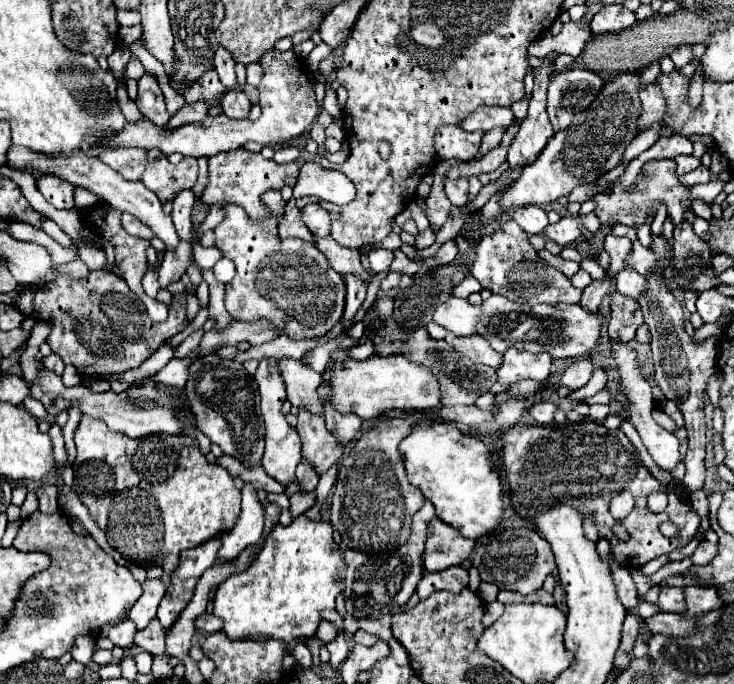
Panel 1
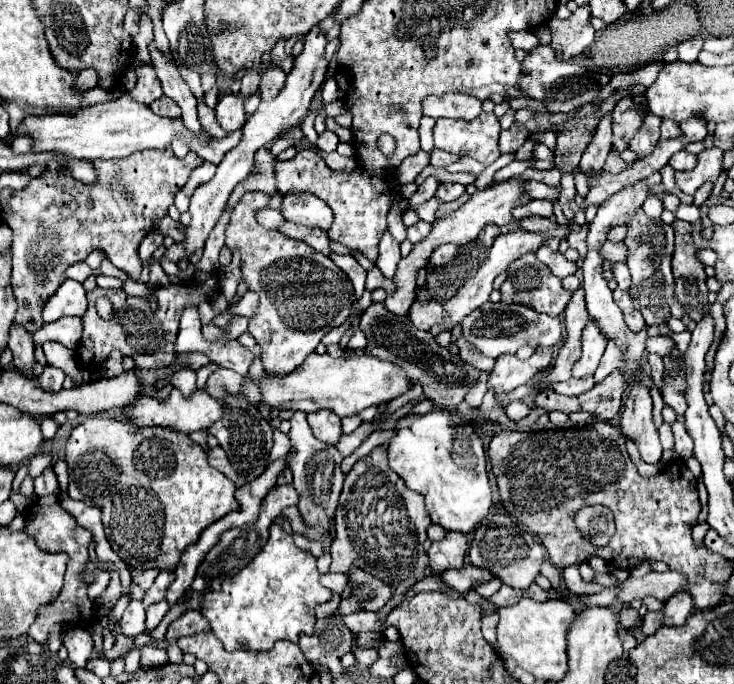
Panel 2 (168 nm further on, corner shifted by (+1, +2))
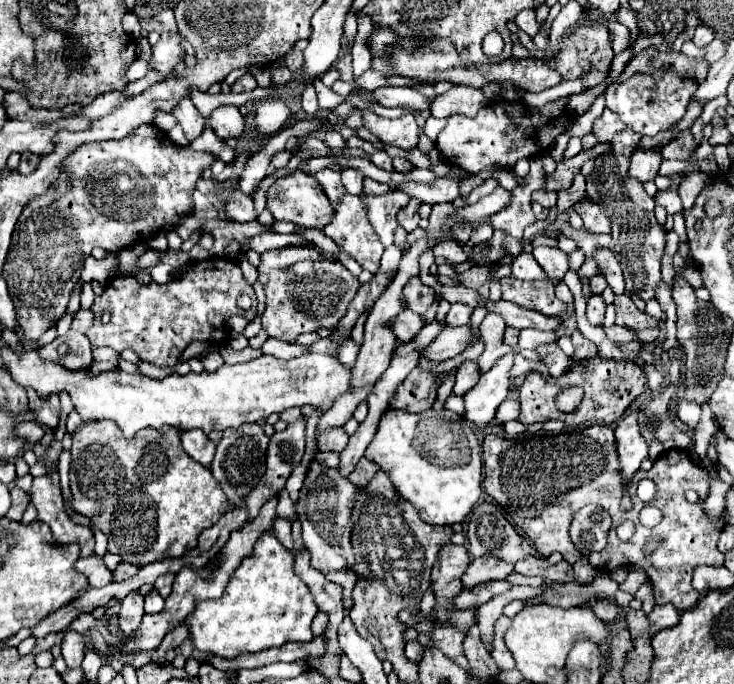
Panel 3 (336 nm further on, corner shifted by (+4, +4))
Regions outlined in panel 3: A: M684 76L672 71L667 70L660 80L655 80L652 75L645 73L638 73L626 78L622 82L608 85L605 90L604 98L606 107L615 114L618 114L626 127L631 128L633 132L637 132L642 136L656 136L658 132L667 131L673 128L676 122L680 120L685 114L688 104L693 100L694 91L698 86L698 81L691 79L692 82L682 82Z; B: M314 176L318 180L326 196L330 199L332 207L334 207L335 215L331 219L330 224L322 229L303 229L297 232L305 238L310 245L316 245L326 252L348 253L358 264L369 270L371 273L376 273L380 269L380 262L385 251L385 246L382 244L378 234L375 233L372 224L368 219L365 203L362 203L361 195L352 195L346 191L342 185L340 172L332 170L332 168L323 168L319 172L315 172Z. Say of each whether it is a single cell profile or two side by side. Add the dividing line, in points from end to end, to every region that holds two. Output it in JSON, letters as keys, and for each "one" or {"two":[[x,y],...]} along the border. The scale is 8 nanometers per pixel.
{"A":"one","B":{"two":[[323,230],[333,239],[343,250]]}}

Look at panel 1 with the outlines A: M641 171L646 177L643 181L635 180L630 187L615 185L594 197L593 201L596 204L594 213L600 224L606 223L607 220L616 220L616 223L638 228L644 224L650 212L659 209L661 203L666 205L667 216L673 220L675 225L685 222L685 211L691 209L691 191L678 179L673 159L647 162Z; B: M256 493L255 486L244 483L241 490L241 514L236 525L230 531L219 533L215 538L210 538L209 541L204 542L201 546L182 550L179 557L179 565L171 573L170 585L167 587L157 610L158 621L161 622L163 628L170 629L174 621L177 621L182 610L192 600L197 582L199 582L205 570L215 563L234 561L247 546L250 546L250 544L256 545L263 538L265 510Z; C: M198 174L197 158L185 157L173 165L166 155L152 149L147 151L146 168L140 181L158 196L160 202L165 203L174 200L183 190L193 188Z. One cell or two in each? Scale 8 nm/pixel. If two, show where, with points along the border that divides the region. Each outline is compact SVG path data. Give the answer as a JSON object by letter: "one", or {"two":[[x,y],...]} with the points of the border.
{"A":"one","B":{"two":[[223,533],[221,545],[216,555],[217,562]]},"C":"one"}

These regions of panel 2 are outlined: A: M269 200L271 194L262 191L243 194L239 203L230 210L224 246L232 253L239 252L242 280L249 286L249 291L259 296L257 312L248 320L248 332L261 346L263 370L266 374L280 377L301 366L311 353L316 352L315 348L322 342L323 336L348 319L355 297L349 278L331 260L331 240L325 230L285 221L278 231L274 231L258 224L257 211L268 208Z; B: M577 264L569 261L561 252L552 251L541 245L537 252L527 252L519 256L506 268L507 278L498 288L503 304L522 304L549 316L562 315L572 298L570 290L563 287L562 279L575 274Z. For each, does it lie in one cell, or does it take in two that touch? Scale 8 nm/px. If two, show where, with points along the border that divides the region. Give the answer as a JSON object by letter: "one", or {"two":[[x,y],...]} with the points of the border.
{"A":{"two":[[277,231],[282,232],[286,236],[301,239],[316,251],[329,256]]},"B":{"two":[[534,252],[534,255],[561,279]]}}

